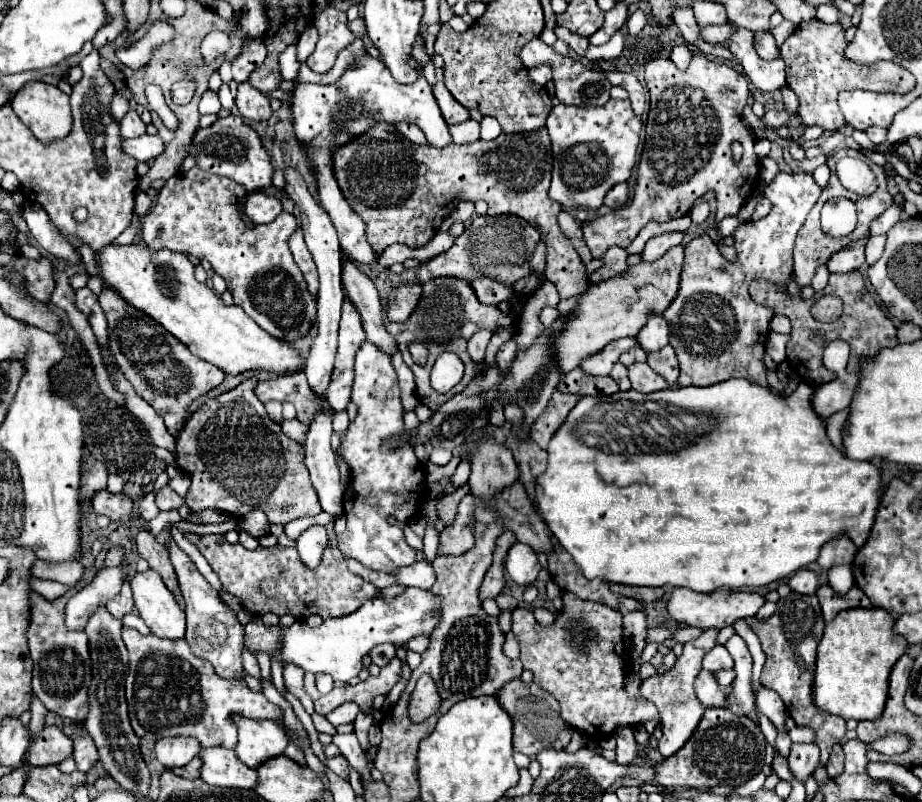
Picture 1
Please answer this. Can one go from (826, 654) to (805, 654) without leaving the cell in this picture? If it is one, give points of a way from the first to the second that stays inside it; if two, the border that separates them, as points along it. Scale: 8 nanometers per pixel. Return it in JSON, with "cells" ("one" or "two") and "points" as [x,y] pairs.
{"cells":"two","points":[[826,623],[823,637],[817,648],[813,690],[814,705],[817,705],[818,709],[823,709]]}

